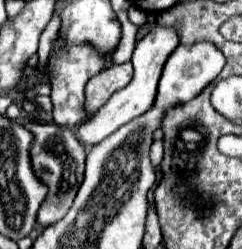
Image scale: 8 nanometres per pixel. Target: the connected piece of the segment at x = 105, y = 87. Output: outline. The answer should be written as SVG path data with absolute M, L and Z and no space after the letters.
M110 65L108 69L100 71L96 77L92 77L86 85L86 109L88 113L94 113L100 109L112 93L124 89L132 81L132 65Z

